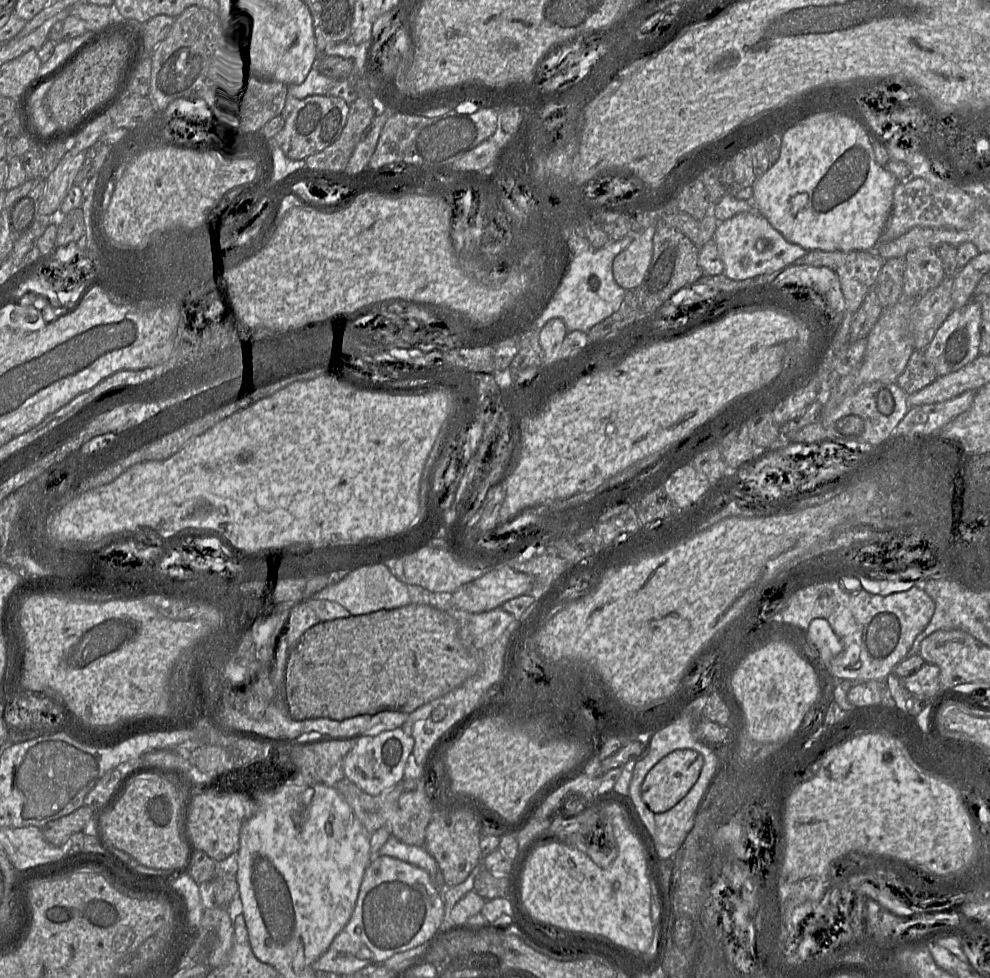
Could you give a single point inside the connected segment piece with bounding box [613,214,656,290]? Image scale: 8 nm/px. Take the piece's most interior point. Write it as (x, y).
(630, 266)

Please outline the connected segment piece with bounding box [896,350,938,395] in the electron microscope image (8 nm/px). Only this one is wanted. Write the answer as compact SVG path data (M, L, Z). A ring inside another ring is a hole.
M914 350L896 384L910 395L929 385L937 377L934 366L925 358L924 350Z

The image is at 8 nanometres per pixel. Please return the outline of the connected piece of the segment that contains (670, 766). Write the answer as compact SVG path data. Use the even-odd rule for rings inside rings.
M677 749L662 758L646 775L641 785L641 796L655 814L674 807L694 786L704 763L703 756L693 749Z

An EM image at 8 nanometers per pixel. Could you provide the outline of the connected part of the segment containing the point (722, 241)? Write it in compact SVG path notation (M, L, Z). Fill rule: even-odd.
M742 212L723 222L718 222L713 240L724 263L723 274L733 280L744 280L773 273L792 265L797 259L808 253L801 246L788 242L758 212Z

